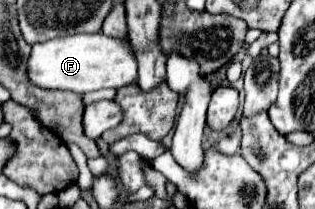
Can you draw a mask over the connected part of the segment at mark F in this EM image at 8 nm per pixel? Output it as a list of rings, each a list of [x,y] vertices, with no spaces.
[[[102,32],[74,34],[34,44],[32,56],[28,60],[28,76],[30,82],[42,88],[60,88],[72,90],[76,94],[88,94],[102,88],[122,88],[134,84],[138,78],[138,60],[126,38],[110,38]]]

